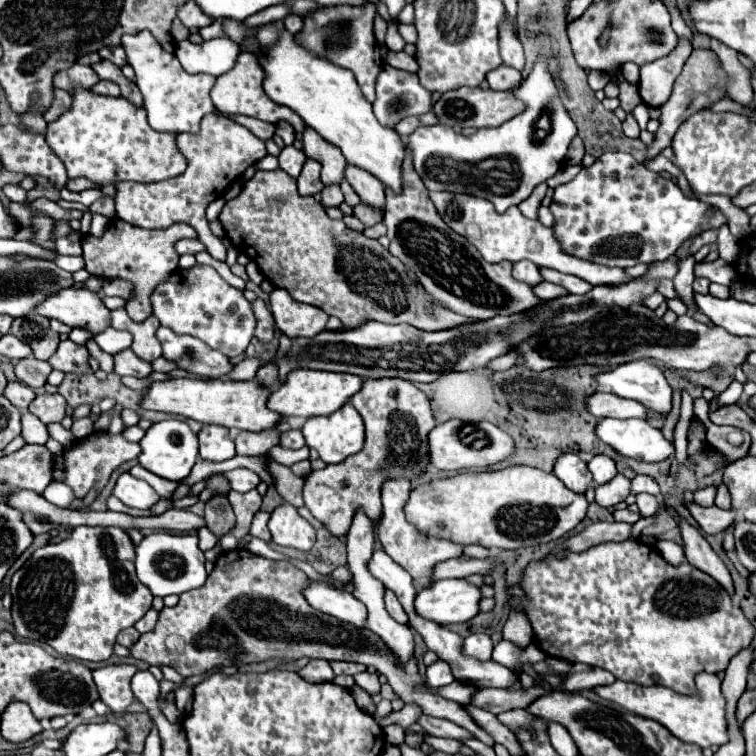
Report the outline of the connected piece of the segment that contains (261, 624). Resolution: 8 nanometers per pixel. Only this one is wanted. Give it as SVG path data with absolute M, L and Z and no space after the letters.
M248 549L224 551L216 559L214 571L208 575L204 587L182 593L176 607L164 607L156 627L130 647L130 655L154 667L168 665L182 677L204 675L224 665L240 667L270 659L296 661L308 657L362 663L382 673L404 703L416 703L426 715L452 721L470 731L474 739L494 747L494 739L468 715L466 707L426 687L418 673L416 657L400 663L376 633L366 627L360 629L350 623L340 623L336 617L312 609L300 593L304 579L306 575L288 561L270 561Z

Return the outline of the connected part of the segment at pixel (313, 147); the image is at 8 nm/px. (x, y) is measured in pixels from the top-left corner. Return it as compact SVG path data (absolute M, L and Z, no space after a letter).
M312 127L304 129L302 143L304 143L306 157L312 157L314 161L322 165L322 183L324 185L340 183L344 177L344 167L346 167L346 159L342 151L330 145L328 141L324 141L316 131L312 131Z

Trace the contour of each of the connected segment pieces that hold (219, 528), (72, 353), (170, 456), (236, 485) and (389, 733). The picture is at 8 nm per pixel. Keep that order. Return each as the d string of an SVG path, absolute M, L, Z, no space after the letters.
M212 497L208 503L206 503L206 523L208 523L208 529L216 535L216 537L222 537L224 533L230 531L232 523L236 521L234 519L234 511L228 503L226 497Z
M70 339L60 341L56 353L50 357L50 365L52 369L64 371L64 373L90 373L90 365L88 365L88 349L82 345L72 343Z
M168 419L168 421L160 421L160 423L154 423L144 439L140 441L140 447L142 447L142 455L138 457L140 465L148 471L152 471L154 475L160 475L168 481L182 481L190 475L194 463L196 463L196 457L198 457L198 439L196 435L192 433L192 429L184 423L184 421L178 421L178 419Z
M234 469L234 471L224 473L224 477L226 477L230 489L238 491L238 493L246 493L250 489L256 489L256 485L260 483L260 477L250 469Z
M390 725L384 729L386 735L386 743L388 745L402 745L404 743L404 729L398 725Z

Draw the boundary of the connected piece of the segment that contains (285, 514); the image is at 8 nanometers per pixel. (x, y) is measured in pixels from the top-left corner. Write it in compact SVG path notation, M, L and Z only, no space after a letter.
M288 503L274 509L268 527L272 533L272 541L282 547L308 551L312 549L312 543L316 541L314 527L304 517L298 515L296 507Z

